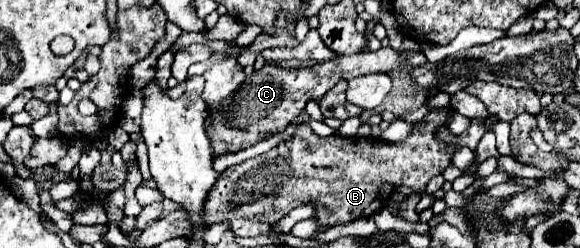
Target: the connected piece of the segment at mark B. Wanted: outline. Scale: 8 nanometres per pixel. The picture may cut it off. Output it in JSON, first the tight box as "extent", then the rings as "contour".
{"extent":[202,109,456,227],"contour":[[[448,109],[428,113],[422,121],[414,123],[412,133],[404,141],[396,141],[396,143],[386,143],[386,141],[372,143],[366,137],[360,137],[360,139],[340,137],[340,135],[318,137],[308,123],[302,123],[290,139],[282,141],[280,145],[276,145],[268,153],[246,159],[238,165],[228,167],[224,173],[220,173],[214,187],[210,189],[210,193],[206,197],[202,223],[204,223],[204,227],[212,227],[216,223],[224,223],[224,221],[230,223],[238,217],[244,217],[244,219],[254,219],[254,221],[258,219],[258,221],[266,221],[266,223],[274,225],[288,211],[292,211],[298,205],[306,205],[306,203],[316,205],[314,219],[318,221],[318,227],[334,227],[340,223],[350,223],[360,217],[370,217],[376,211],[384,209],[386,199],[392,195],[394,187],[404,185],[404,187],[412,187],[416,191],[426,189],[428,181],[434,175],[440,175],[450,165],[450,159],[452,159],[452,153],[456,151],[456,147],[446,147],[446,143],[436,143],[436,139],[434,139],[434,127],[446,125],[446,119],[450,115],[452,115],[452,111],[448,111]]]}

